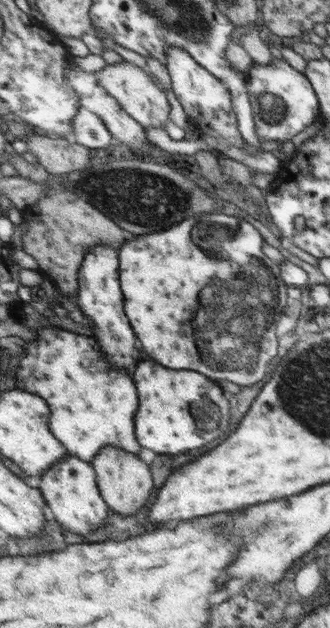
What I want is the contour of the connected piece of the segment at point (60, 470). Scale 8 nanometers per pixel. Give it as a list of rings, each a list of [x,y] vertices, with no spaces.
[[[69,455],[69,459],[62,459],[55,466],[51,466],[40,479],[41,485],[38,487],[44,494],[47,506],[65,529],[79,535],[89,535],[97,531],[109,517],[110,508],[101,493],[98,475],[92,462]]]

